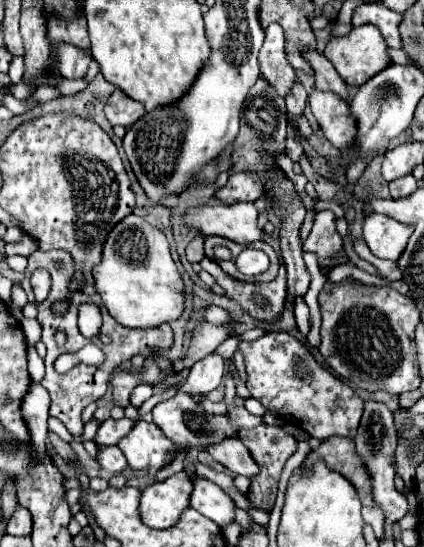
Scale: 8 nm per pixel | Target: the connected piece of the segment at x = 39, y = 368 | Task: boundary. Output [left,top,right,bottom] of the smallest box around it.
[28,347,44,383]

